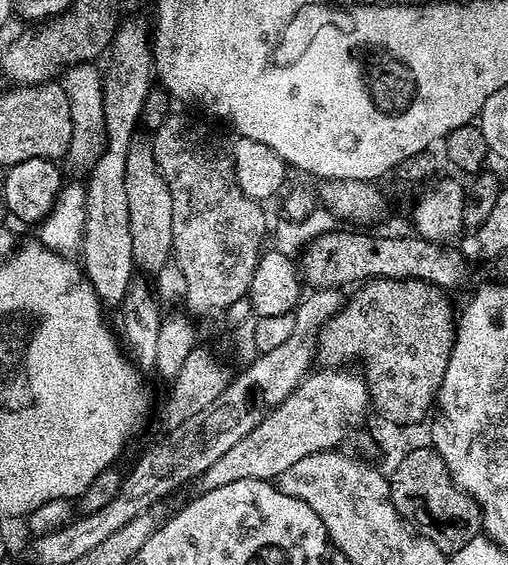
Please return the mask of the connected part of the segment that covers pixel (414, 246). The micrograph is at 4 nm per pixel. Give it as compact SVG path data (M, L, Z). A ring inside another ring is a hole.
M343 228L331 230L299 251L298 269L303 285L312 290L335 290L351 282L363 284L370 278L417 278L419 282L431 282L433 286L452 292L455 286L467 284L468 262L462 251L455 250L452 244L411 237L379 238L376 234L355 234Z

